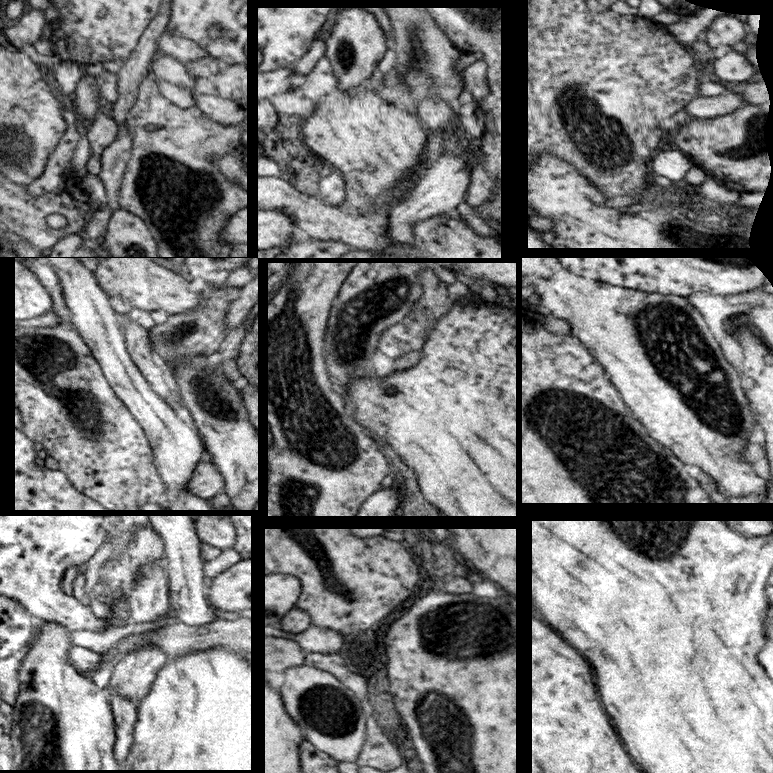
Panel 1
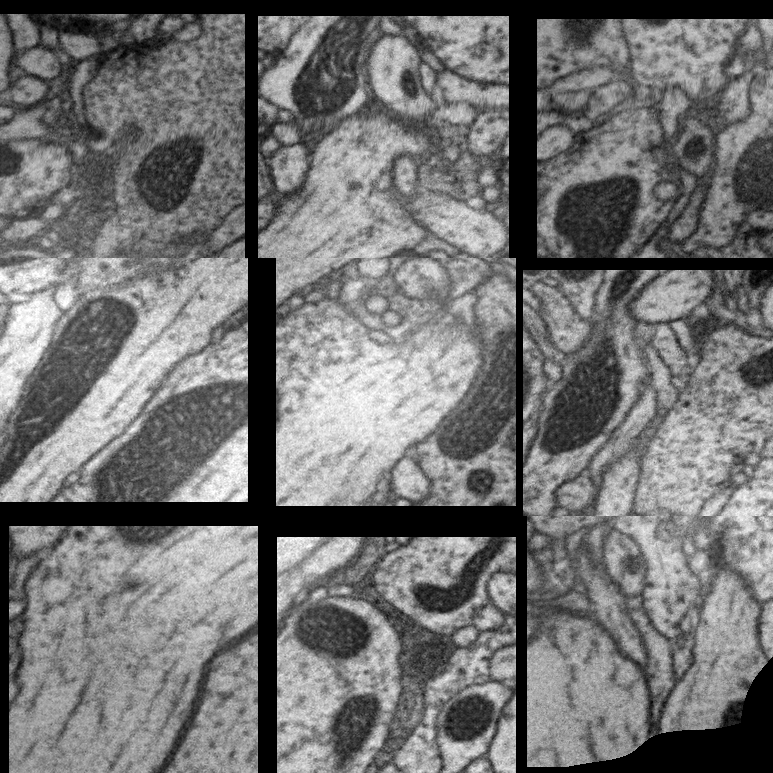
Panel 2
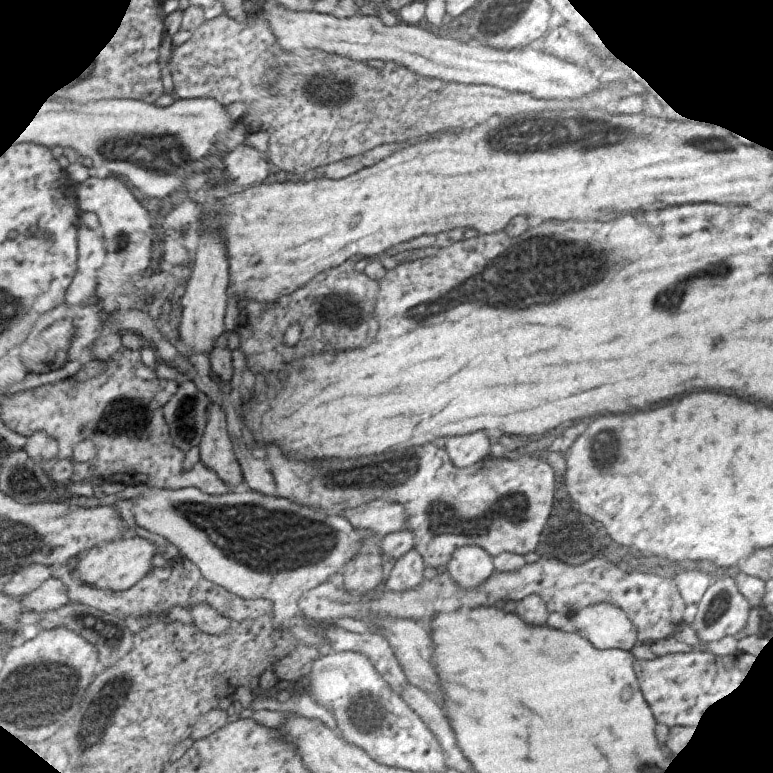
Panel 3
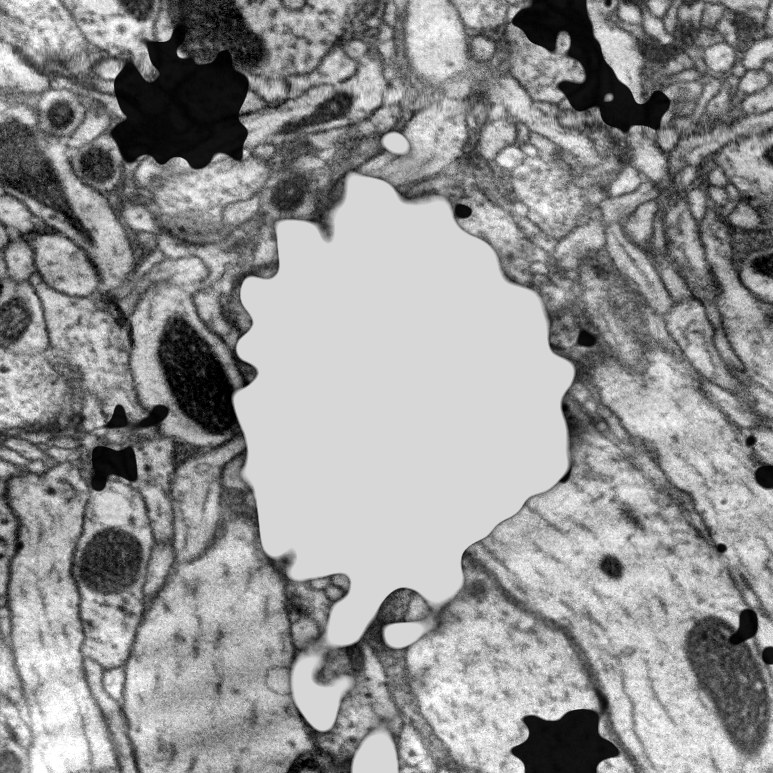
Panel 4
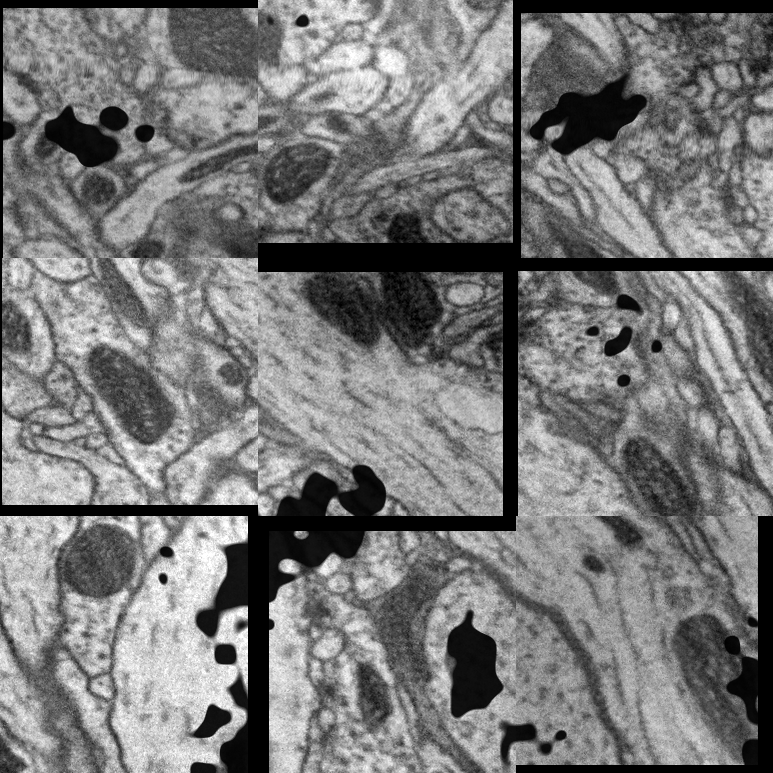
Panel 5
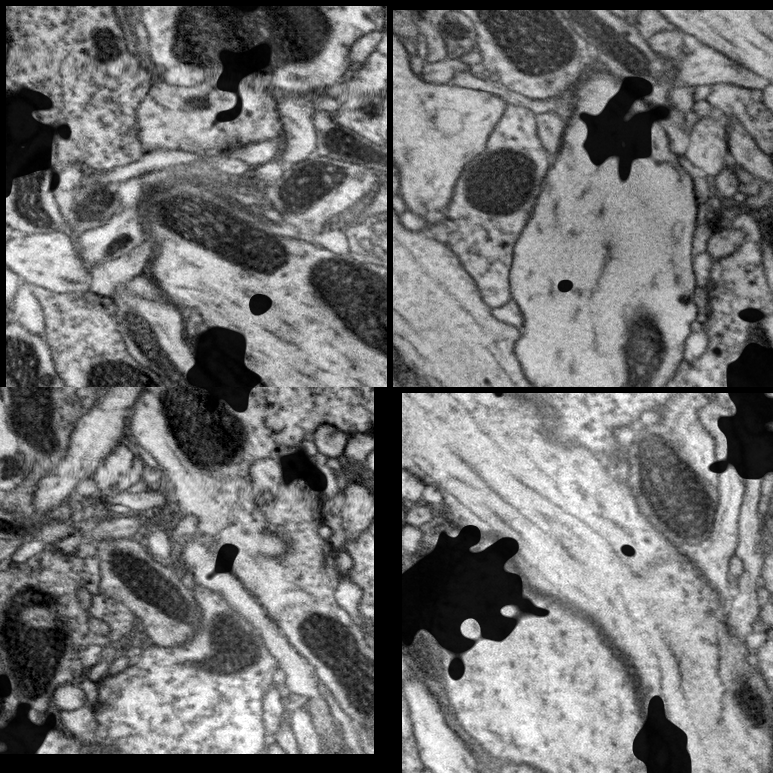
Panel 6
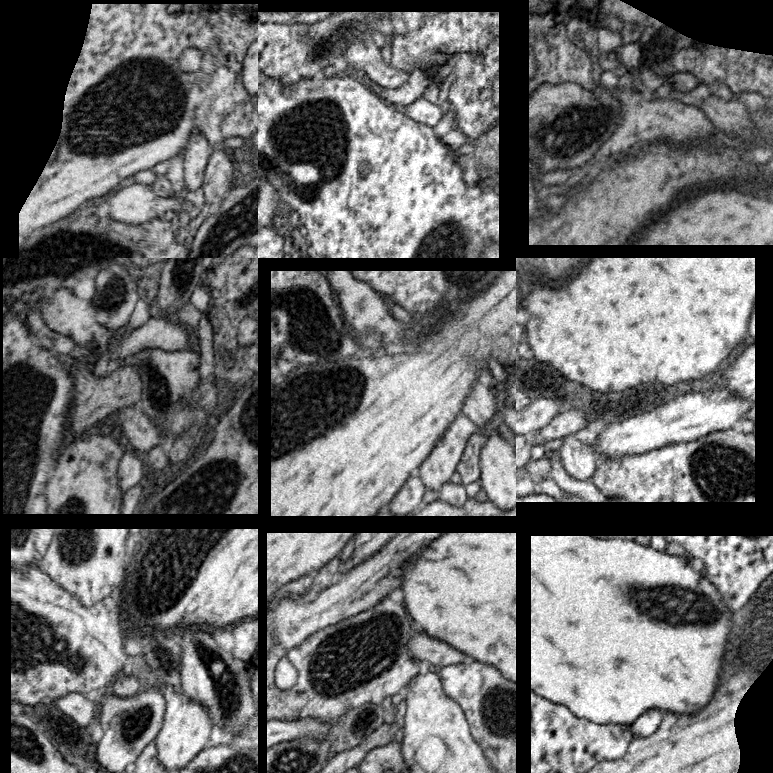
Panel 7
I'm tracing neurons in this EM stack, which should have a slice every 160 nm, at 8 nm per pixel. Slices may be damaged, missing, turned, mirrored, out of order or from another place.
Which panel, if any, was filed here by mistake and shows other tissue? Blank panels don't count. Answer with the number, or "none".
none

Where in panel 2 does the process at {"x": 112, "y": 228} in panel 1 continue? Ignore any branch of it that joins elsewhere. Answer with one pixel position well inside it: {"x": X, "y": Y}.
{"x": 600, "y": 382}

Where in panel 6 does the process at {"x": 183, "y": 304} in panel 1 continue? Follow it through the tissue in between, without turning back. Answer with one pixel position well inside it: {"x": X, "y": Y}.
{"x": 50, "y": 260}

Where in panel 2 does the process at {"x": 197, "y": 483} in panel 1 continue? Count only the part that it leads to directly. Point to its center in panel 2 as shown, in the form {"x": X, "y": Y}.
{"x": 576, "y": 495}

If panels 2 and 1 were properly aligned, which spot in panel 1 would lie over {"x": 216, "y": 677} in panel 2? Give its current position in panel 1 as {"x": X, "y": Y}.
{"x": 581, "y": 671}

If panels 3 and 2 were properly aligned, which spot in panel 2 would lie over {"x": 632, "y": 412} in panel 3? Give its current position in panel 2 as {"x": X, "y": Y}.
{"x": 282, "y": 622}

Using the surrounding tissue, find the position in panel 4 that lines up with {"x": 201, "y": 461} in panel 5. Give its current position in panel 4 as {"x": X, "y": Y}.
{"x": 200, "y": 472}

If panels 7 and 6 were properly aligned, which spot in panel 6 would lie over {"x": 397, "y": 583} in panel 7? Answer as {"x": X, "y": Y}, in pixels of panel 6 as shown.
{"x": 603, "y": 51}

